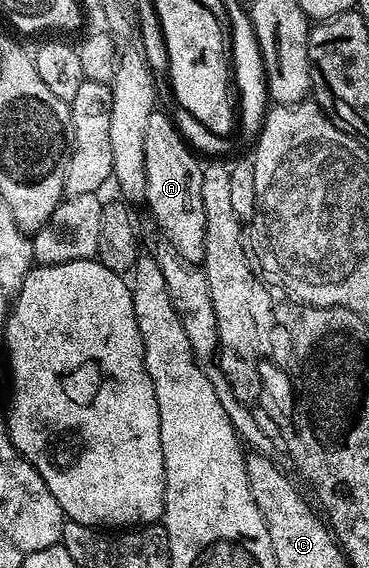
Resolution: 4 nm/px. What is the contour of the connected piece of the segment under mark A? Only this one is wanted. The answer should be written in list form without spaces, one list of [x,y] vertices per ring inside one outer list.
[[[155,112],[148,116],[144,131],[144,172],[146,173],[146,196],[144,205],[150,209],[156,225],[162,229],[161,237],[184,260],[195,264],[206,261],[204,252],[204,199],[200,197],[200,176],[203,163],[190,151],[180,131],[168,115]]]

